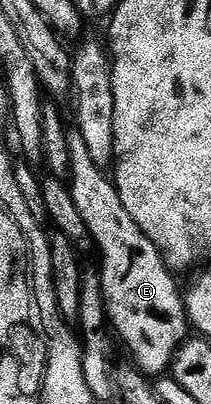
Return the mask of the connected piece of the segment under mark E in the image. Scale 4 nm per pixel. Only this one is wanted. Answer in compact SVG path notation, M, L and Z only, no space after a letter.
M76 131L67 132L66 142L70 144L68 184L72 203L76 203L76 211L80 211L80 216L84 218L84 227L88 227L93 248L95 250L98 248L98 253L102 256L100 284L109 324L112 329L114 325L115 334L118 332L122 336L123 343L130 348L130 353L134 356L133 364L143 374L162 373L165 369L167 372L173 366L174 355L178 352L179 346L188 337L188 333L186 333L188 318L184 297L179 292L177 283L174 282L175 274L160 255L157 247L144 235L144 231L140 231L140 227L136 227L136 219L132 219L132 215L128 215L124 203L120 203L118 188L114 186L113 180L107 174L106 177L102 174L105 172L101 166L92 163L92 155L88 155L88 147L84 147L84 139L80 134Z

